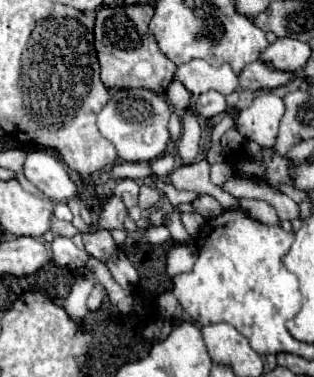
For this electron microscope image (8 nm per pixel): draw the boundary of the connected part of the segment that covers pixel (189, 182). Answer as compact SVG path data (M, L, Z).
M203 159L199 163L191 165L181 165L171 173L171 183L177 189L187 189L187 191L197 191L215 197L225 209L239 209L239 199L229 195L225 189L217 187L209 179L209 163Z

